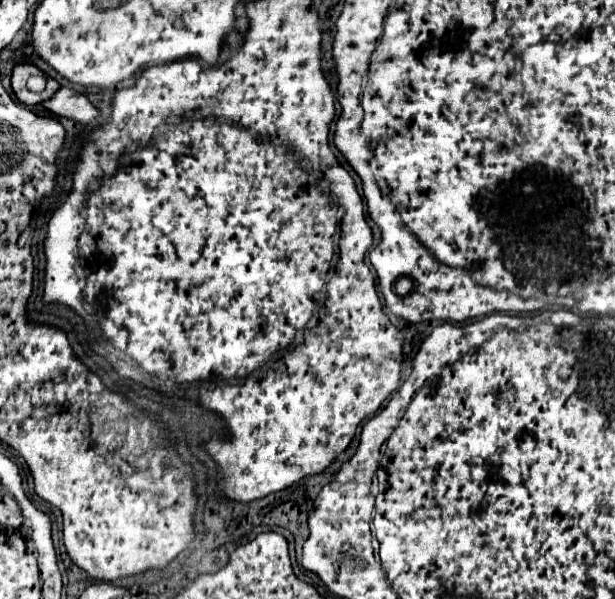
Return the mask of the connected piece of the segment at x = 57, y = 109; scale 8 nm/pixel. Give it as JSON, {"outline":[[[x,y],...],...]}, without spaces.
{"outline":[[[60,87],[52,99],[46,99],[42,103],[42,107],[58,117],[72,119],[76,123],[90,123],[100,117],[100,111],[82,93],[68,87]]]}

